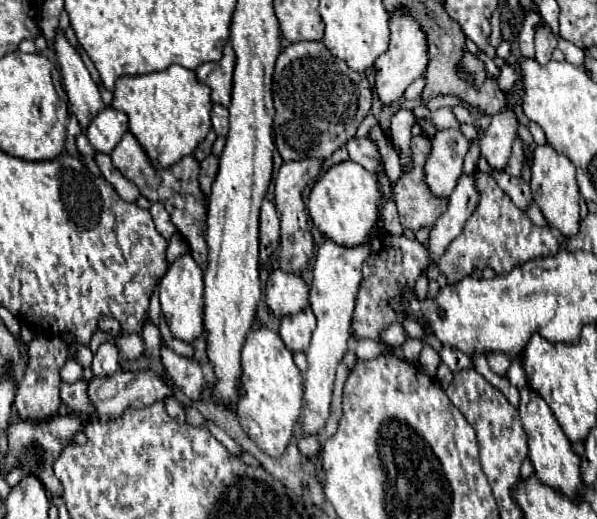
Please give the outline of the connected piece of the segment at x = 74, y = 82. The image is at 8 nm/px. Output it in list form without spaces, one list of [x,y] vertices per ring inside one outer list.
[[[60,29],[56,33],[54,47],[56,47],[56,57],[62,69],[62,79],[64,79],[64,89],[70,101],[70,109],[78,117],[82,129],[88,129],[88,123],[92,123],[92,119],[104,109],[100,91],[96,83],[90,79],[90,73],[84,67],[80,55],[66,41]]]

